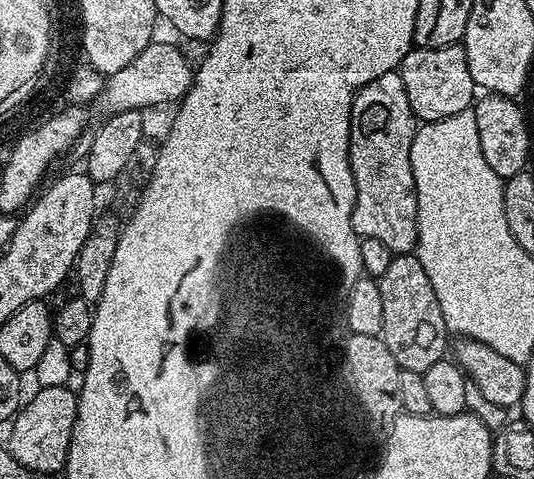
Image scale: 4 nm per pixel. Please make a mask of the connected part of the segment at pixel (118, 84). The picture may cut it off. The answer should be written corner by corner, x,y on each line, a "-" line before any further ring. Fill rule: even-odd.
151,42
123,70
108,73
105,86
96,97
105,114
126,112
127,110
146,110
156,104
180,102
193,85
194,65
173,44

